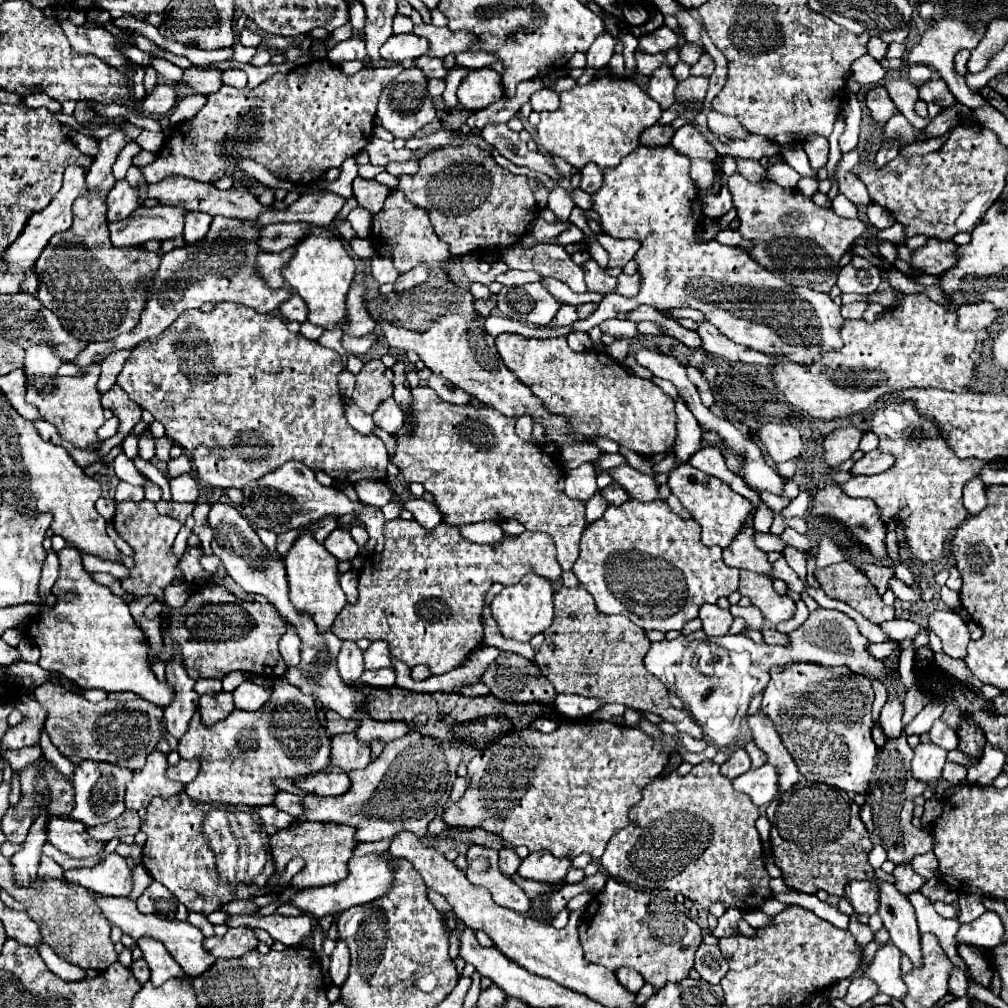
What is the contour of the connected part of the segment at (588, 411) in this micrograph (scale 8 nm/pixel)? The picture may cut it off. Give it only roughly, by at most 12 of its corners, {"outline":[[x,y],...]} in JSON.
{"outline":[[498,334],[506,368],[580,436],[674,446],[674,400],[564,336]]}

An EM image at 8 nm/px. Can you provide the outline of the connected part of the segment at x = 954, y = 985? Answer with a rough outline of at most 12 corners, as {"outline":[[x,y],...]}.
{"outline":[[958,966],[950,972],[950,992],[956,998],[968,990],[966,972]]}

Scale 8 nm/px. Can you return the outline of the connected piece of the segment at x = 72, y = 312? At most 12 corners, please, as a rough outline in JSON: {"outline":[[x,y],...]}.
{"outline":[[106,194],[36,260],[36,298],[84,342],[130,332],[160,254],[110,242]]}

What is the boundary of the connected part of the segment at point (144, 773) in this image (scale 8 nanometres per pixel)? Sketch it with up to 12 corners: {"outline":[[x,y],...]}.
{"outline":[[154,750],[126,788],[126,808],[148,806],[154,796],[174,796],[164,754]]}

